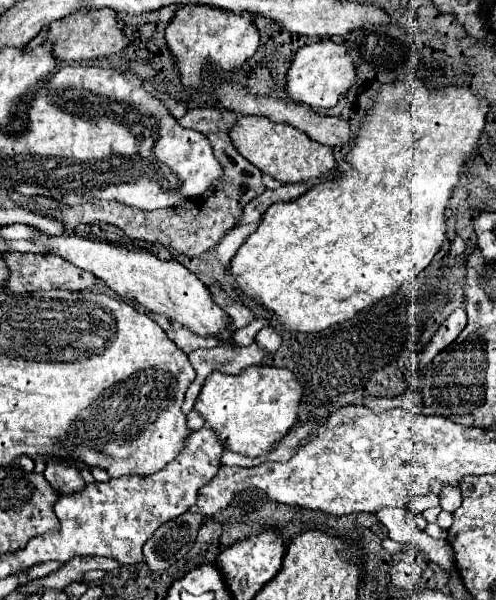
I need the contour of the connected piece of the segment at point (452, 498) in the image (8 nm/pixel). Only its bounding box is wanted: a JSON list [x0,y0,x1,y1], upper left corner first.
[439,485,461,513]

